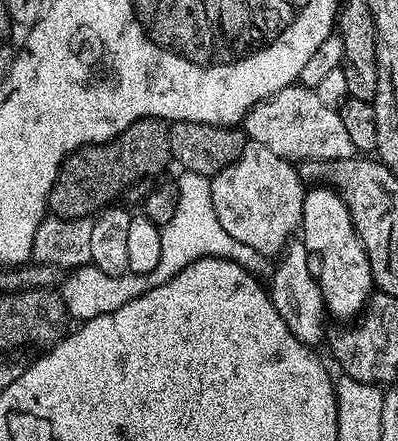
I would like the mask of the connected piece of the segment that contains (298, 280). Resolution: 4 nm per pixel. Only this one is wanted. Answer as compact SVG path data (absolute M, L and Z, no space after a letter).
M295 238L289 241L282 249L272 272L273 280L274 285L269 285L268 291L272 306L276 306L276 314L280 314L280 318L284 318L284 326L288 326L288 330L292 330L292 334L300 343L317 349L318 343L321 340L323 343L328 336L328 328L322 325L324 318L327 319L328 313L318 285L318 277L312 267L311 254L302 245L301 239Z

